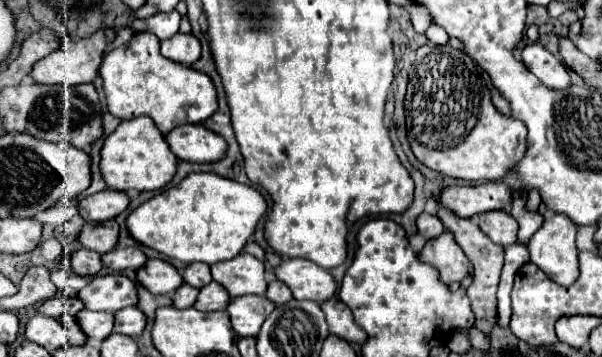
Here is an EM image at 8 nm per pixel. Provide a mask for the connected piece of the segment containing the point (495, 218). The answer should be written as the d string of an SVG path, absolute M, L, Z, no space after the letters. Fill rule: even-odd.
M492 210L478 216L478 226L494 244L508 246L514 244L518 234L518 222L506 210Z

